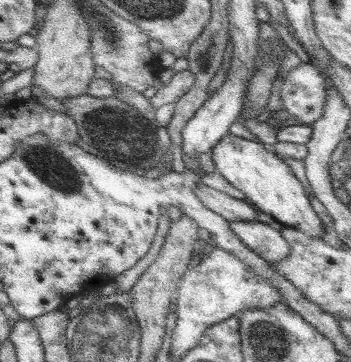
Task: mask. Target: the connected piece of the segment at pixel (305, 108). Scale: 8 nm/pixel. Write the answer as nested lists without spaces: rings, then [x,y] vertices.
[[[310,63],[291,69],[279,87],[283,110],[291,117],[310,126],[323,115],[327,103],[327,86],[320,71]]]

